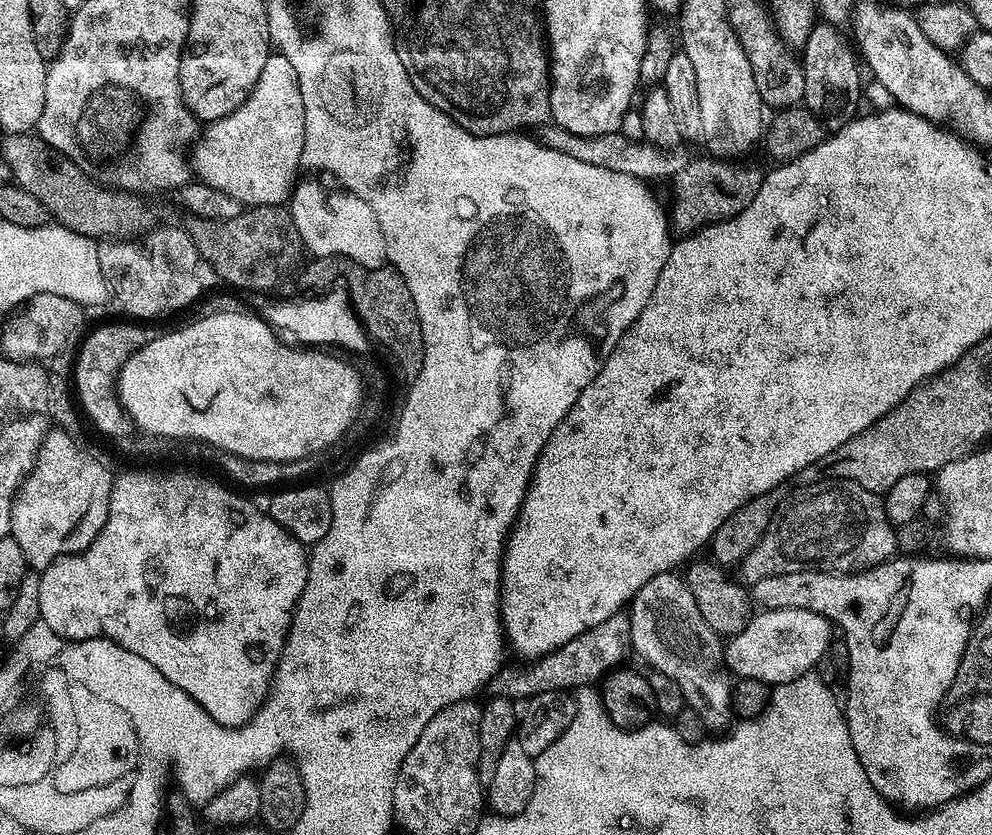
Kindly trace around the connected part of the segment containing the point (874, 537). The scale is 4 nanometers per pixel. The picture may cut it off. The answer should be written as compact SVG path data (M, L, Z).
M829 480L827 482L817 482L806 486L805 488L797 487L790 495L788 495L782 503L780 509L774 514L774 518L770 522L770 526L766 530L766 534L762 534L762 538L758 542L758 546L754 546L754 550L750 552L744 559L740 571L744 574L743 583L751 586L757 584L762 578L770 578L778 574L794 574L802 570L810 570L811 572L834 572L837 574L847 574L849 572L863 572L866 568L873 568L876 564L882 564L886 560L893 559L897 555L896 546L896 530L897 525L890 522L890 518L884 509L883 499L877 493L866 490L862 486L858 486L849 480Z

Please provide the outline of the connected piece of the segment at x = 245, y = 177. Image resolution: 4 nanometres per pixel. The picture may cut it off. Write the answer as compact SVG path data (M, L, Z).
M278 50L273 51L266 58L266 66L262 66L262 74L258 78L258 82L254 86L254 90L246 98L246 102L230 113L226 118L211 121L203 129L202 137L194 148L194 170L203 183L214 186L214 190L222 190L222 194L230 194L230 198L234 198L242 206L255 206L258 204L274 204L283 205L291 196L293 189L298 183L299 172L302 171L300 159L302 158L302 146L304 145L304 135L306 134L306 114L302 106L302 90L298 86L298 74L294 74L294 66L290 66L288 59Z

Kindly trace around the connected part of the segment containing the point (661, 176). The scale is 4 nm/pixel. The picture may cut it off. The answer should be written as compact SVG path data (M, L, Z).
M548 126L543 129L543 143L558 150L562 154L570 154L570 158L578 158L578 162L590 162L590 166L602 166L606 170L618 170L618 174L630 174L636 180L651 182L675 178L683 170L690 159L689 153L680 152L679 147L659 148L647 140L631 141L620 132L611 132L605 136L575 136L564 128Z

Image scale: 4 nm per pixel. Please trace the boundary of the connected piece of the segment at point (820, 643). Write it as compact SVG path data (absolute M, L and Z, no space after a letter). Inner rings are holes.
M769 608L757 613L737 636L723 645L722 660L733 677L754 678L769 686L796 680L815 669L834 639L833 625L817 612L801 608Z

